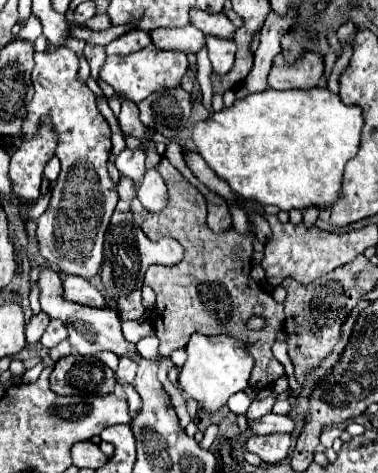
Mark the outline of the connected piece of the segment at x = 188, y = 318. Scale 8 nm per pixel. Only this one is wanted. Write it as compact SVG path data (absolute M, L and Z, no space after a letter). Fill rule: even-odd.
M162 156L156 166L160 176L168 186L168 206L160 214L152 214L140 206L138 200L132 202L134 222L150 240L160 240L170 236L184 246L184 258L172 268L150 266L144 276L144 284L156 292L154 320L160 338L158 352L170 356L174 350L186 348L194 332L214 336L228 334L246 344L246 350L254 358L254 370L250 376L250 386L254 390L272 386L280 376L284 376L284 366L274 358L272 344L276 332L284 324L284 306L278 304L264 288L252 280L252 236L242 236L238 232L212 232L206 224L206 200L196 186L192 186L170 162ZM258 314L266 318L266 328L258 334L246 330L248 316Z

